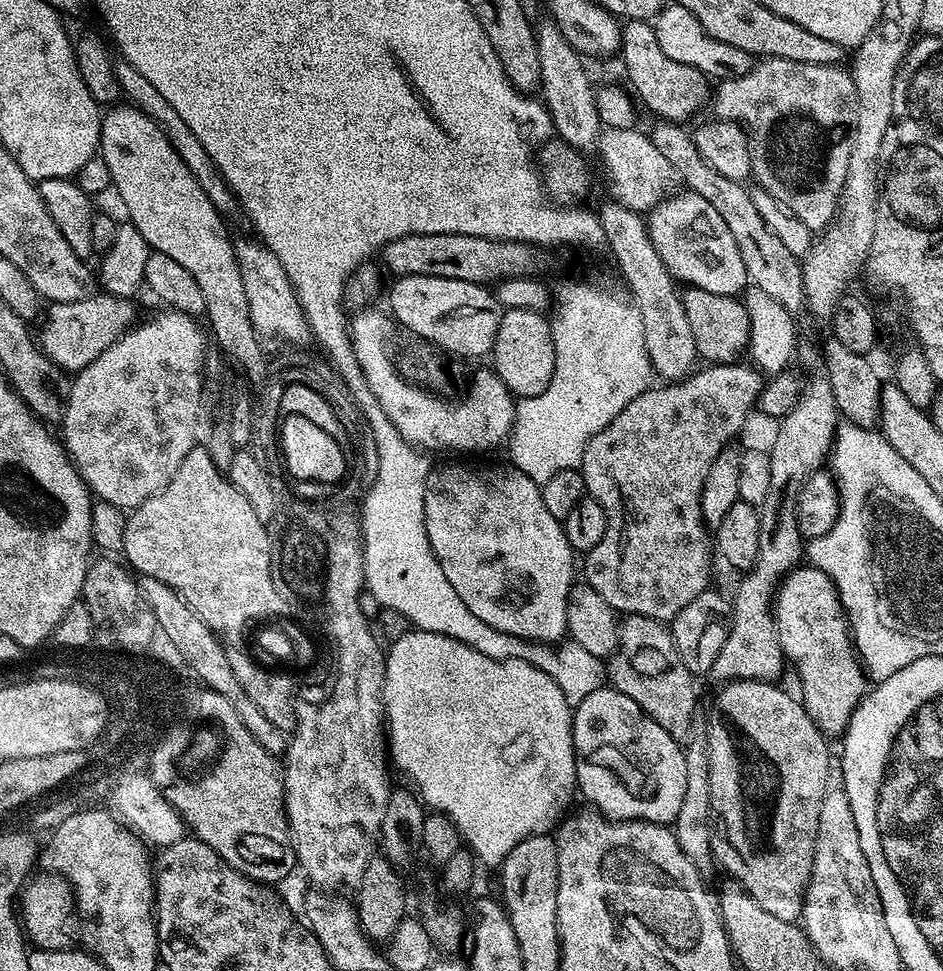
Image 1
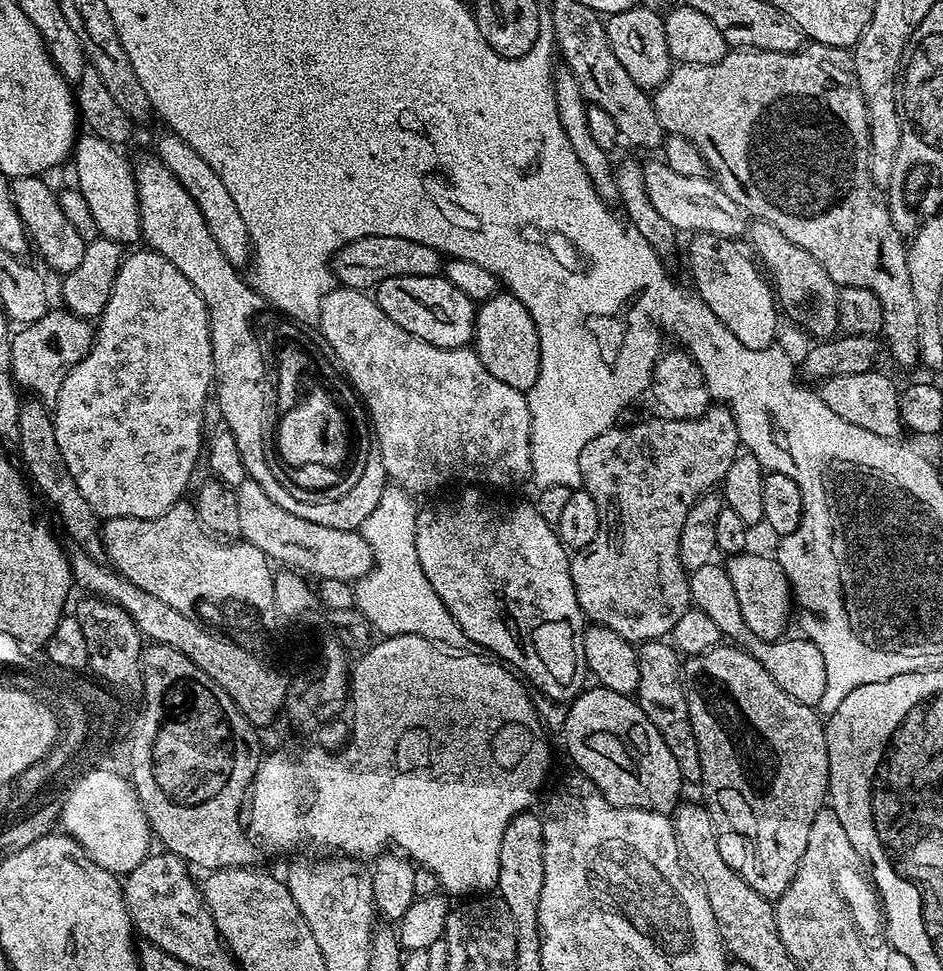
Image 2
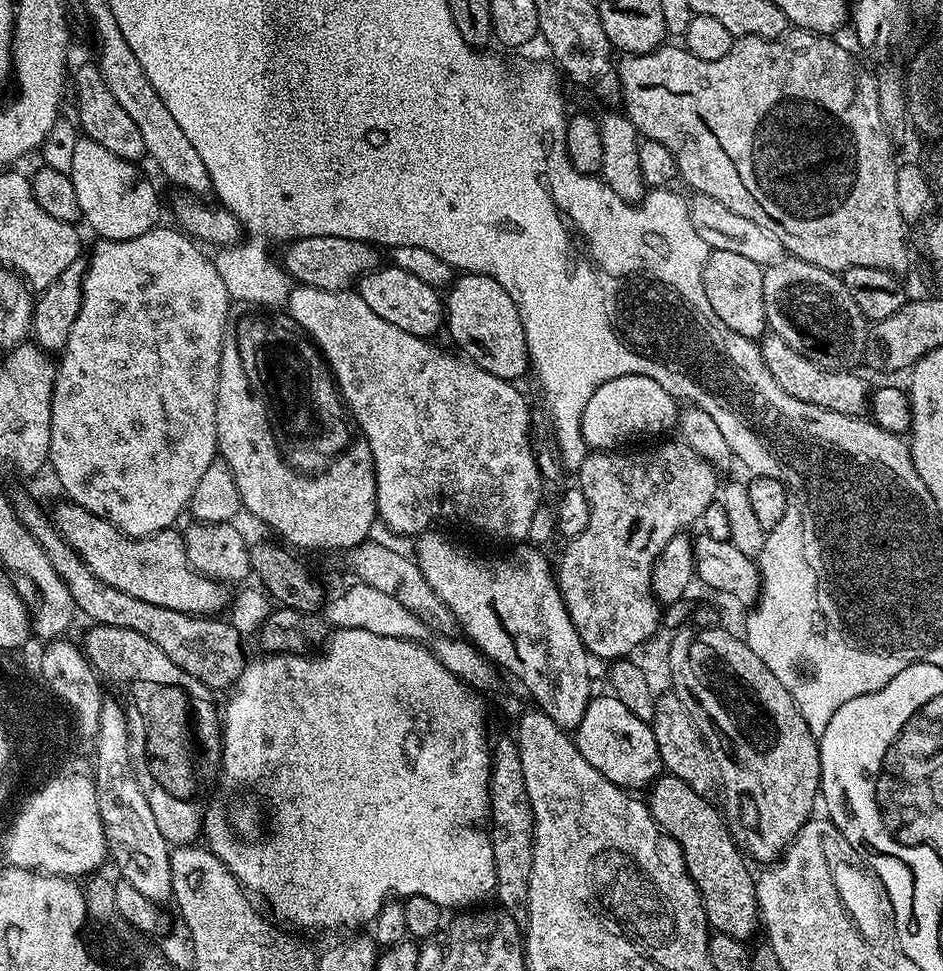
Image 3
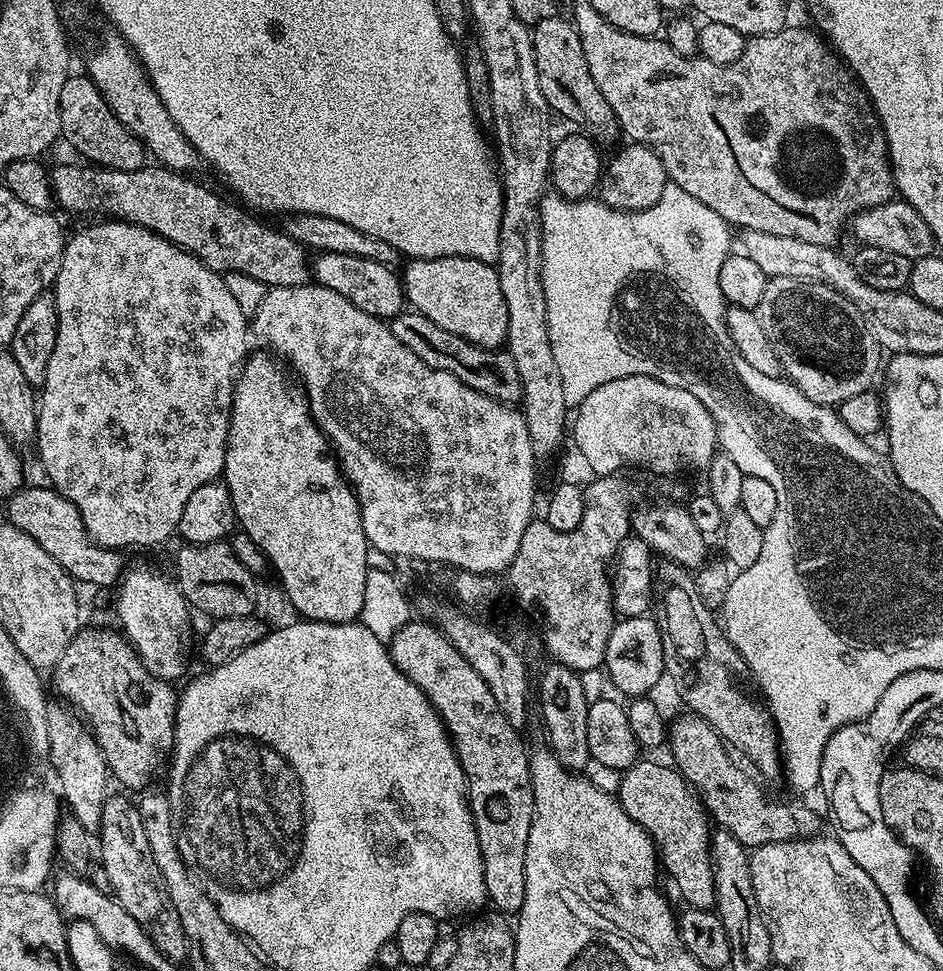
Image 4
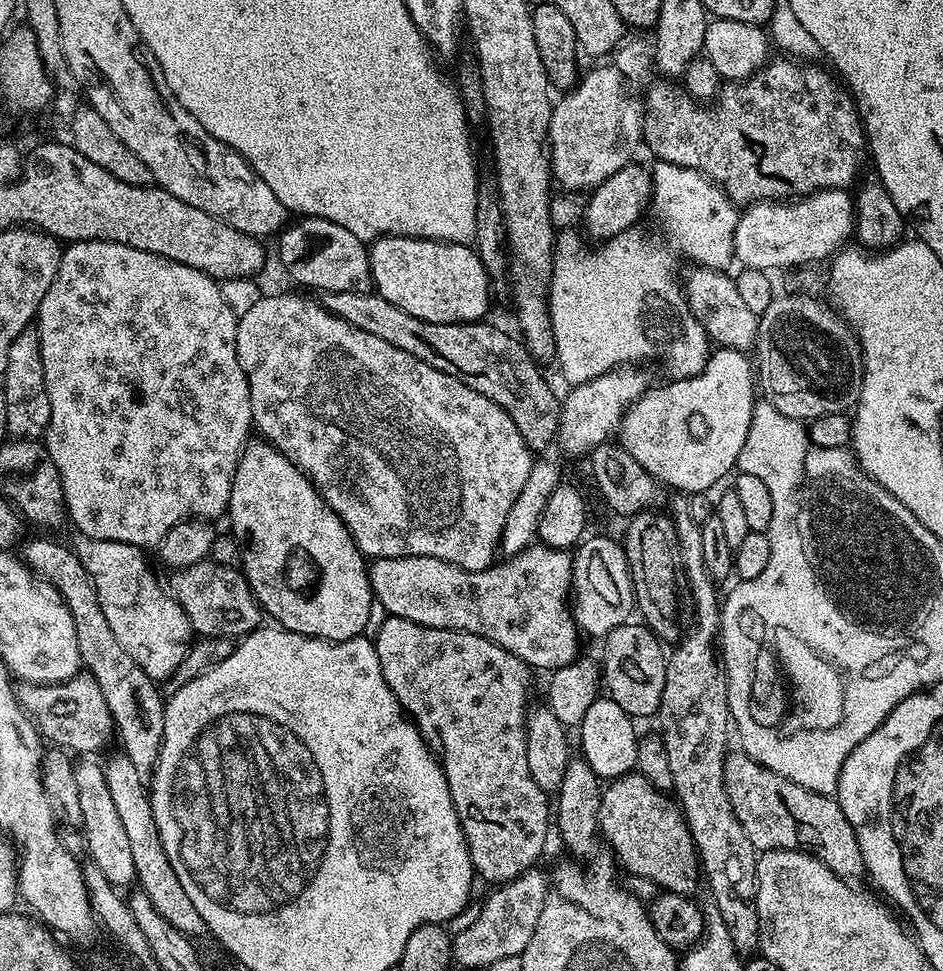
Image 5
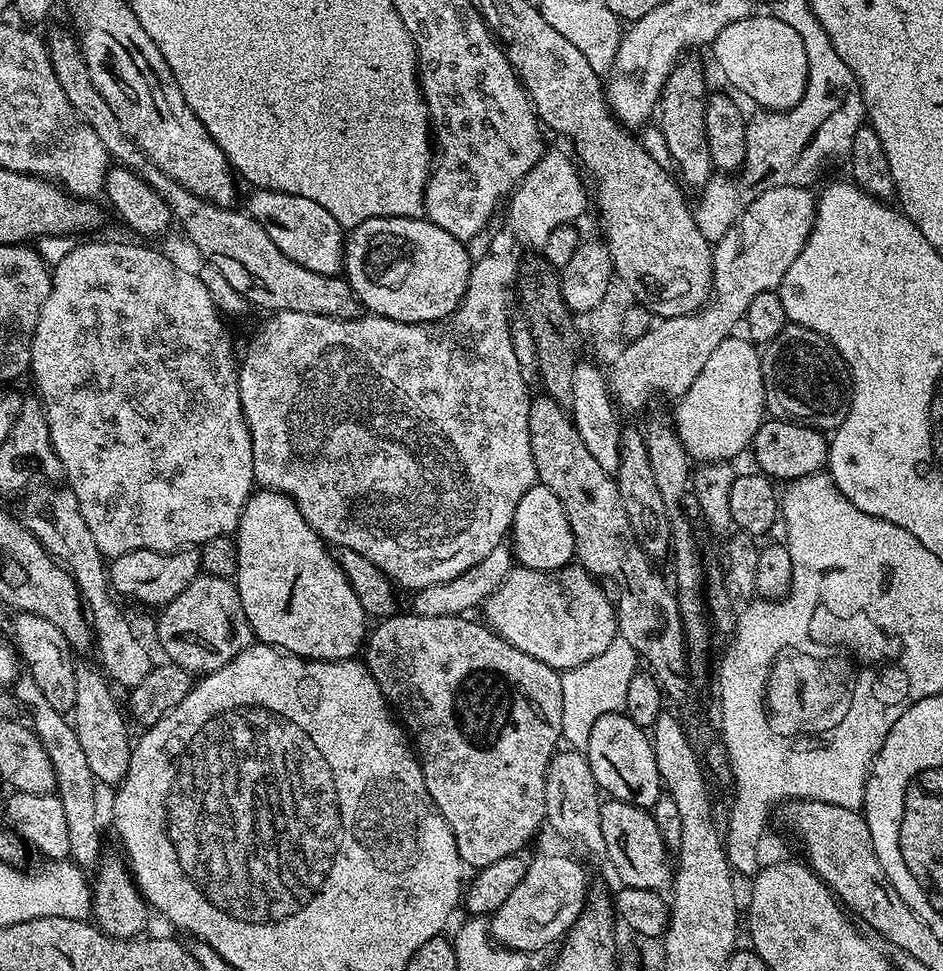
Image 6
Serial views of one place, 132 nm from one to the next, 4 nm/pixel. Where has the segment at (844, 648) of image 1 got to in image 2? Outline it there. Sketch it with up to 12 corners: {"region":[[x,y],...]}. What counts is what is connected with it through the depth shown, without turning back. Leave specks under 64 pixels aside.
{"region":[[745,550],[726,567],[742,621],[783,637],[794,601],[780,563]]}

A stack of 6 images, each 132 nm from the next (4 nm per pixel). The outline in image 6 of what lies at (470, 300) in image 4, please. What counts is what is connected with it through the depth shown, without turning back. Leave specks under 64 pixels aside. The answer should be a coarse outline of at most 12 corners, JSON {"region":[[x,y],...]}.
{"region":[[426,218],[347,233],[343,275],[371,315],[431,325],[473,257]]}

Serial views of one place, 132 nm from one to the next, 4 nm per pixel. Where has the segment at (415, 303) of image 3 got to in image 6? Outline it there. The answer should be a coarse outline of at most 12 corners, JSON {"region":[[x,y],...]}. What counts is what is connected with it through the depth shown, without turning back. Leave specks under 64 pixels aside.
{"region":[[257,188],[248,215],[286,258],[335,276],[346,236],[326,206]]}

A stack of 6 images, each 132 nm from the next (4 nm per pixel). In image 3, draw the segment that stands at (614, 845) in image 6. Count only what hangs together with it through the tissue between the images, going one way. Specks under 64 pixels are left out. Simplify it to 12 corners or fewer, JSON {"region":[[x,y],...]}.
{"region":[[682,778],[646,792],[709,929],[751,941],[756,882],[721,809]]}

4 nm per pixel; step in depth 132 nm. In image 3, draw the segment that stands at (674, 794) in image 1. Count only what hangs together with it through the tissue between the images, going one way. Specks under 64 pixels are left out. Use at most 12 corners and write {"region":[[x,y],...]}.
{"region":[[616,696],[589,699],[582,758],[620,788],[662,772],[651,723]]}

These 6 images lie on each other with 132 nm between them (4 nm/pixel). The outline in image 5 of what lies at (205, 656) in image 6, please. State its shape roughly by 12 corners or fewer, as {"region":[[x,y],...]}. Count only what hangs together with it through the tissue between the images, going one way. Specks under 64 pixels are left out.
{"region":[[209,558],[173,571],[197,637],[243,638],[260,603],[239,567]]}

